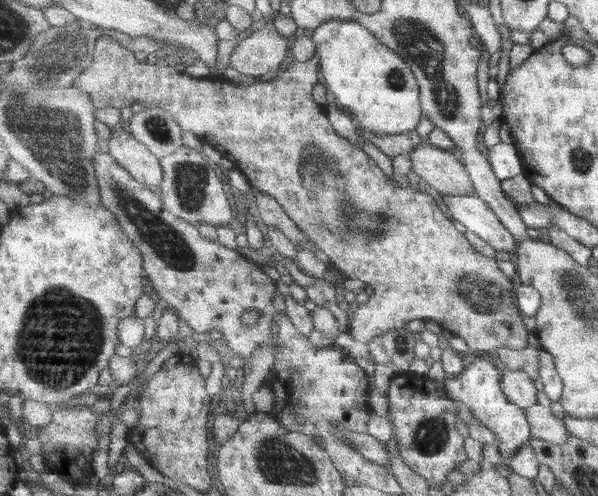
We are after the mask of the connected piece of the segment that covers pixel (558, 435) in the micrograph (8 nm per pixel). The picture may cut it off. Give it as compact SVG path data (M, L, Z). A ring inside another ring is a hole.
M538 403L524 408L524 415L531 428L531 436L544 442L561 445L568 437L567 429L561 418L552 415L548 407L543 407Z

